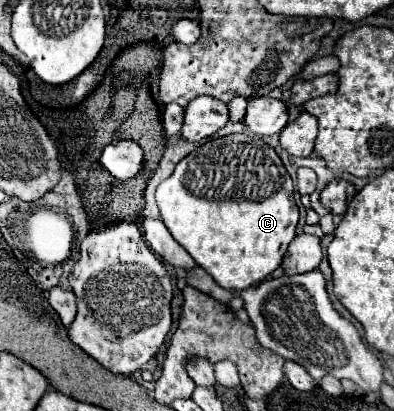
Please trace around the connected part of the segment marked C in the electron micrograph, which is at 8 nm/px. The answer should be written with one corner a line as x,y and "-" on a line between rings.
228,134
208,140
180,160
172,176
158,186
156,202
166,228
196,264
222,288
240,292
266,280
280,266
288,244
294,240
298,206
292,194
292,178
272,146
254,134

